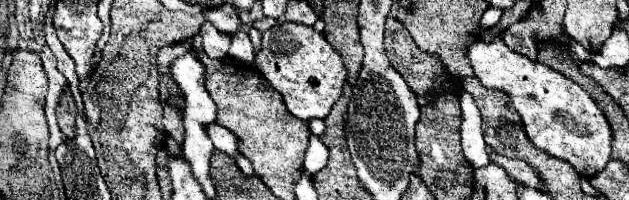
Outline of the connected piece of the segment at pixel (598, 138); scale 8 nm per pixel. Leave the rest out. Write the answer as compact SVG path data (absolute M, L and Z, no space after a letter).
M500 35L490 43L472 43L468 47L468 57L474 75L484 87L510 97L508 107L520 115L528 139L540 151L568 161L580 175L588 179L606 167L610 161L612 131L604 113L578 83L566 79L544 63L530 61L528 57L514 53L506 47Z

